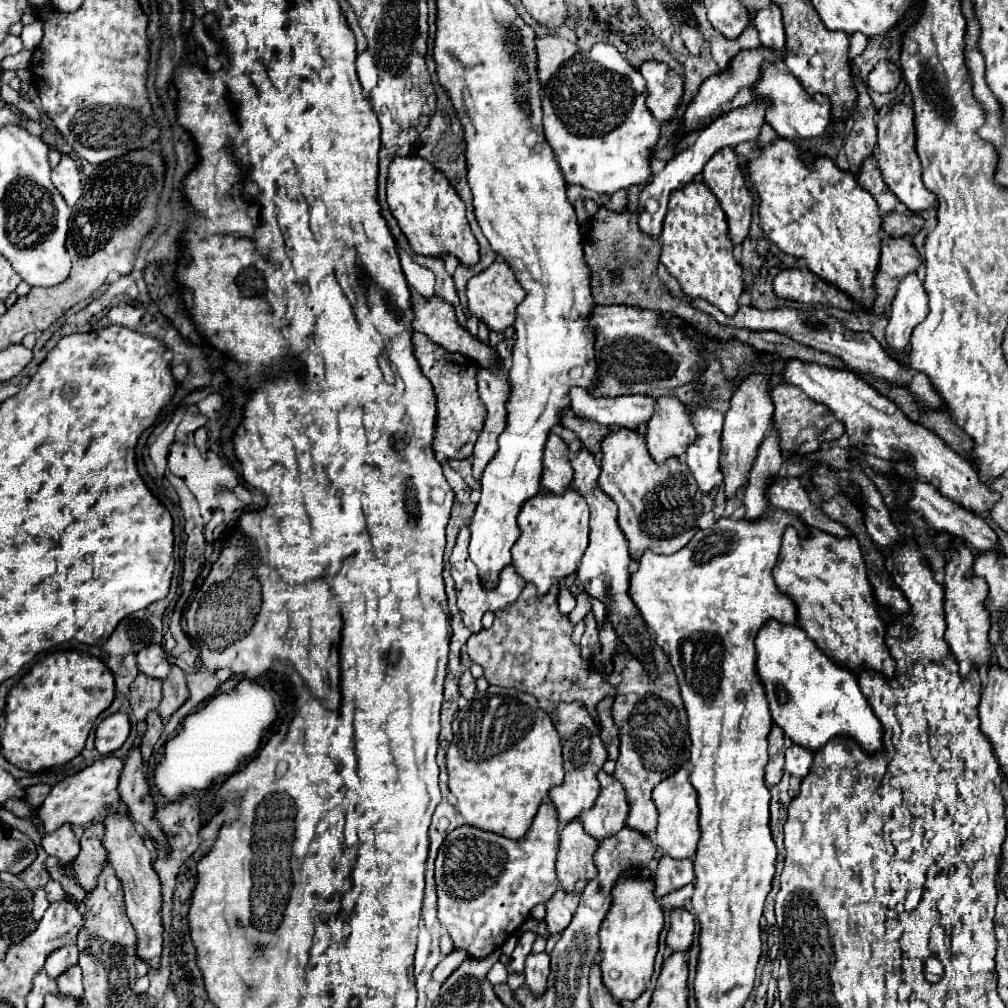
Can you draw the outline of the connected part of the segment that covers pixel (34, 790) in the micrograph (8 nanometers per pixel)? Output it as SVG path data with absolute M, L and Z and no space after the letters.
M35 784L35 786L29 786L29 788L27 788L27 802L29 802L33 808L39 808L39 804L45 802L49 790L51 790L49 784Z

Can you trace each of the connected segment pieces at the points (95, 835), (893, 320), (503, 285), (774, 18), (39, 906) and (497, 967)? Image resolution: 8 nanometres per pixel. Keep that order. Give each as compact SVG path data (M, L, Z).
M103 822L87 826L83 838L81 838L81 852L71 864L73 874L77 882L85 890L93 890L97 886L97 876L103 870L103 864L107 862L107 850L103 848Z
M917 274L905 276L891 306L885 340L893 350L905 350L913 328L927 316L927 294Z
M493 262L487 270L483 270L481 274L473 276L467 282L467 298L469 298L469 312L473 316L477 316L479 320L483 320L491 330L495 332L503 332L505 328L509 328L515 322L517 316L517 306L523 302L525 298L525 290L519 284L519 280L515 278L511 266L507 262Z
M769 4L755 16L755 28L761 42L771 50L781 50L785 46L785 30L781 20L781 10L777 4Z
M37 888L35 892L35 908L33 908L33 916L35 916L35 920L41 920L43 918L43 912L49 908L49 900L47 900L47 896L45 896L45 890L43 888Z
M495 962L493 968L489 970L489 982L491 984L503 984L503 982L507 982L507 968L501 962Z

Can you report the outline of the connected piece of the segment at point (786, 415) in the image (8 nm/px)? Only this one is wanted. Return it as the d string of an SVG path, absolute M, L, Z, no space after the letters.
M783 382L773 388L771 398L775 404L773 420L775 420L775 426L779 428L779 434L781 434L781 448L787 452L793 452L793 454L807 454L809 452L811 454L811 452L819 450L819 446L823 442L835 442L845 432L843 422L839 422L825 404L807 398L807 394L803 390L799 390L797 386Z

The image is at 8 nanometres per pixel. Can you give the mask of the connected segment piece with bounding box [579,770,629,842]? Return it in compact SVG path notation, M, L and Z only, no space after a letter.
M601 770L599 782L601 782L601 794L599 800L595 802L595 808L591 808L591 812L583 812L579 820L587 830L587 834L601 842L603 838L617 834L625 826L629 804L623 784L615 776L609 776Z

